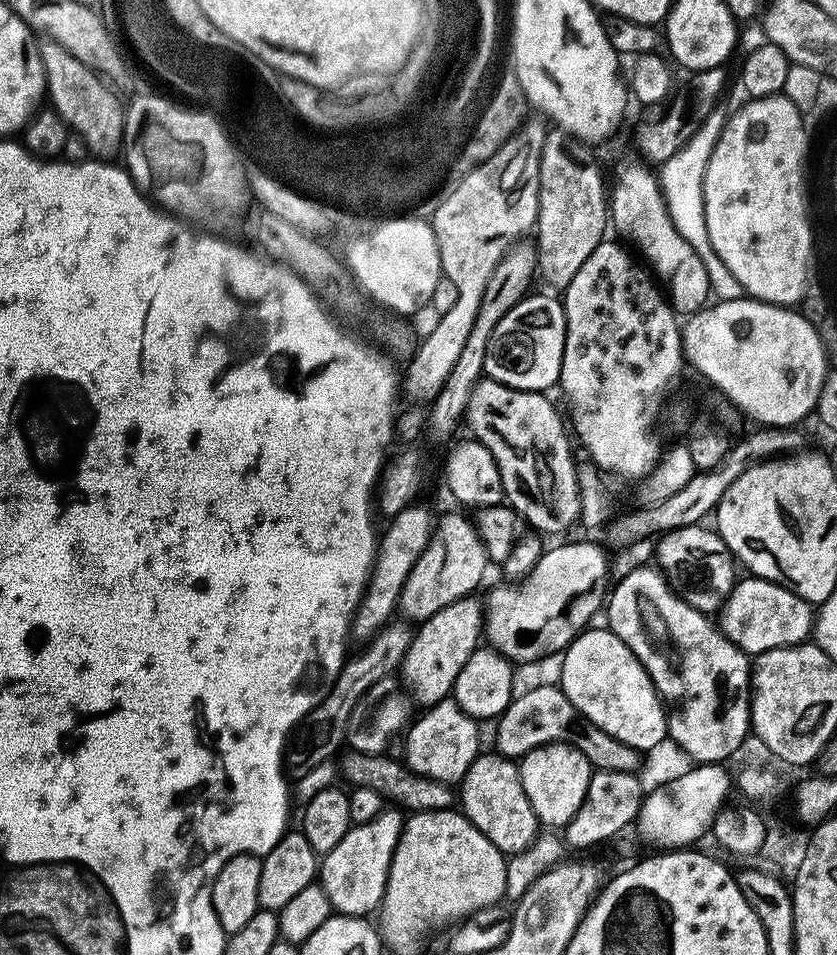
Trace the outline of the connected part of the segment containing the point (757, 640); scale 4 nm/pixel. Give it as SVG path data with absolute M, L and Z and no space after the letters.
M759 578L741 579L718 613L718 627L745 654L769 652L805 643L814 632L814 608L781 584Z

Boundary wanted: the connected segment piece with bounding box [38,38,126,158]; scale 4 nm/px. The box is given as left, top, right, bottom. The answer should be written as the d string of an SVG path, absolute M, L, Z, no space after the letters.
M44 38L44 41L39 41L38 47L40 61L44 64L46 92L48 96L52 95L53 104L51 105L55 112L64 119L64 123L68 125L69 129L83 137L88 143L89 153L100 158L112 158L112 155L119 150L120 143L124 144L126 140L124 137L125 105L120 105L119 98L99 80L101 77L89 65L83 64L78 58L74 58L74 54L70 54L70 50L63 48L57 40Z

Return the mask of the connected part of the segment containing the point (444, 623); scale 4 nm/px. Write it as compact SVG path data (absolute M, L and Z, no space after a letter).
M463 596L458 602L438 610L438 614L415 629L410 650L404 655L402 673L409 688L416 692L417 701L420 699L424 706L431 706L445 699L455 689L458 674L481 643L485 628L485 605L479 604L472 596Z

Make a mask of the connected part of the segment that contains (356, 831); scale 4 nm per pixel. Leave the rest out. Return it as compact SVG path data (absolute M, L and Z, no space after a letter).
M385 807L370 822L349 828L334 850L323 853L318 868L318 883L326 890L326 898L330 898L333 909L339 915L364 918L369 915L367 912L375 913L379 909L392 855L400 832L404 829L405 817L399 814L395 807Z

